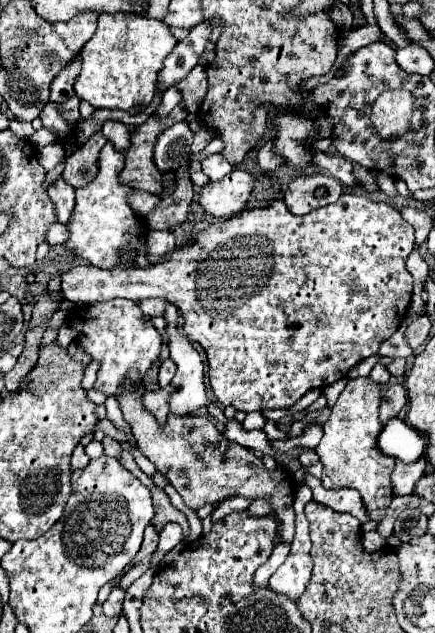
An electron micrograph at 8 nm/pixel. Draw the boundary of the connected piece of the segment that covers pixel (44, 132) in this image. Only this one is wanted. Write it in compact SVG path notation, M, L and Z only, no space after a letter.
M42 127L41 129L35 131L35 135L30 138L30 142L37 148L40 148L46 146L47 144L56 142L57 139L58 137L55 133L53 133L53 131L49 131L49 129Z

